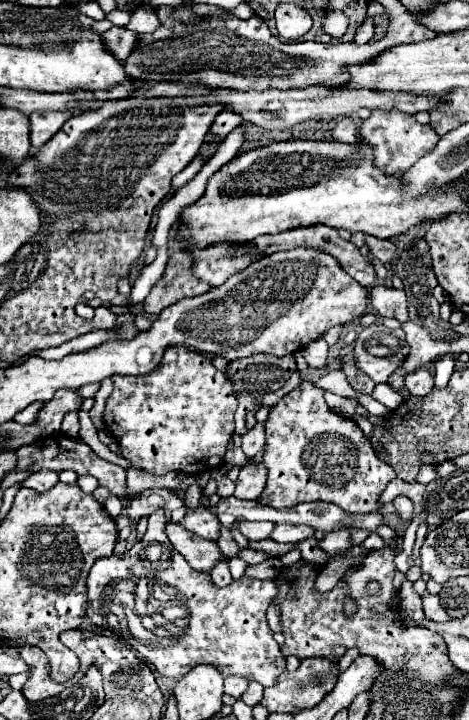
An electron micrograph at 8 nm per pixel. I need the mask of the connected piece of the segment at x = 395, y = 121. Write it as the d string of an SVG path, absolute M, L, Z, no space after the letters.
M374 110L372 116L360 126L360 140L374 150L374 166L380 168L386 176L392 176L398 172L406 172L418 158L422 158L422 154L426 154L426 150L432 150L436 146L440 136L434 134L432 126L422 126L420 122L416 122L414 116L398 114L396 110Z

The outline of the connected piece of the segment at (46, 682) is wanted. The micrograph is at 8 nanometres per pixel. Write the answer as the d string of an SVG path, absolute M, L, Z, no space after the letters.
M24 646L24 648L20 648L20 656L28 664L28 670L30 670L30 676L22 688L22 694L30 704L36 704L36 702L46 698L54 697L64 688L72 686L72 682L56 684L50 678L50 666L48 666L46 654L42 650L32 648L32 646Z

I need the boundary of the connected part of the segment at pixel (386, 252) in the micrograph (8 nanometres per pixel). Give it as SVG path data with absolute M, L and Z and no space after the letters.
M364 236L364 244L370 248L374 258L378 258L382 264L388 264L394 258L394 254L396 254L396 248L394 248L394 244L390 240L380 240L380 238Z

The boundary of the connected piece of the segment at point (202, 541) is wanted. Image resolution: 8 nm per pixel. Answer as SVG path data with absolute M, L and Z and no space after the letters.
M168 522L166 524L166 534L172 542L172 546L186 558L186 562L198 570L198 572L206 572L210 574L212 568L218 562L228 562L228 558L222 554L222 550L218 548L218 544L214 540L206 540L206 538L198 538L196 534L190 534L188 530L182 530L182 526Z

